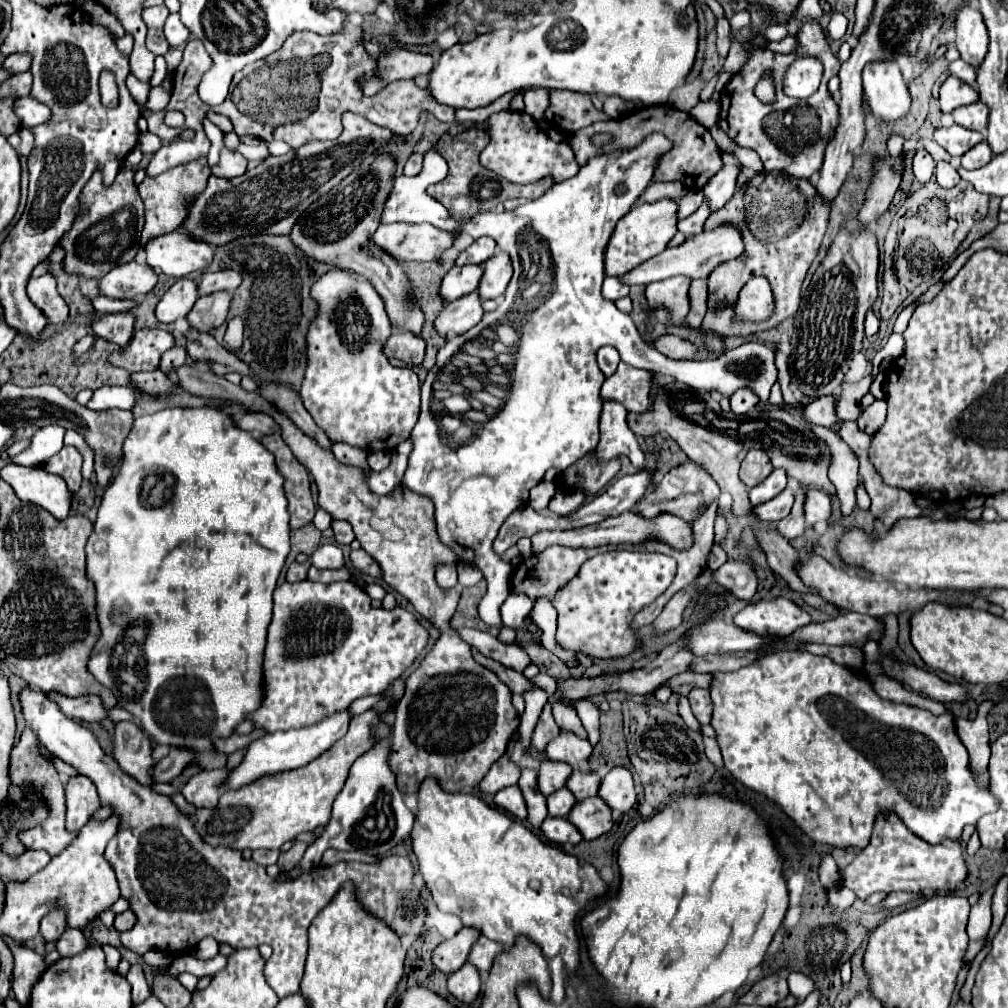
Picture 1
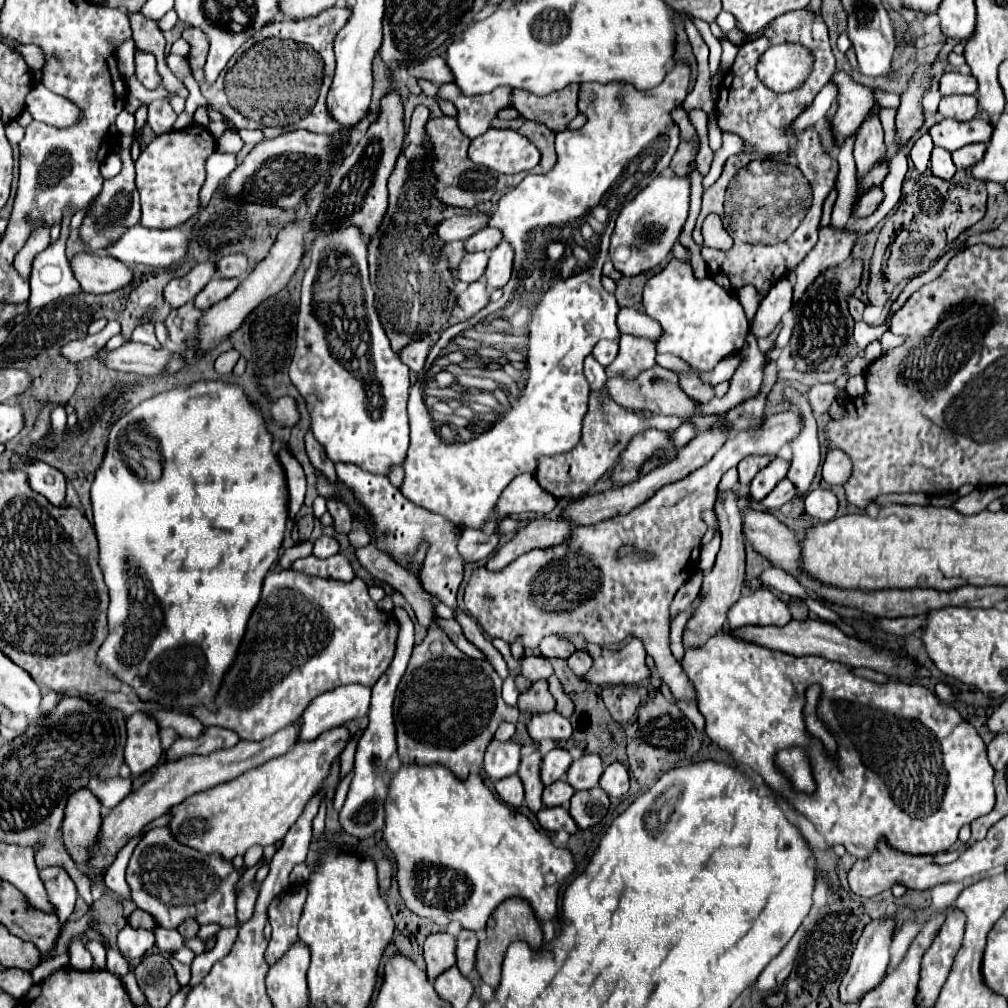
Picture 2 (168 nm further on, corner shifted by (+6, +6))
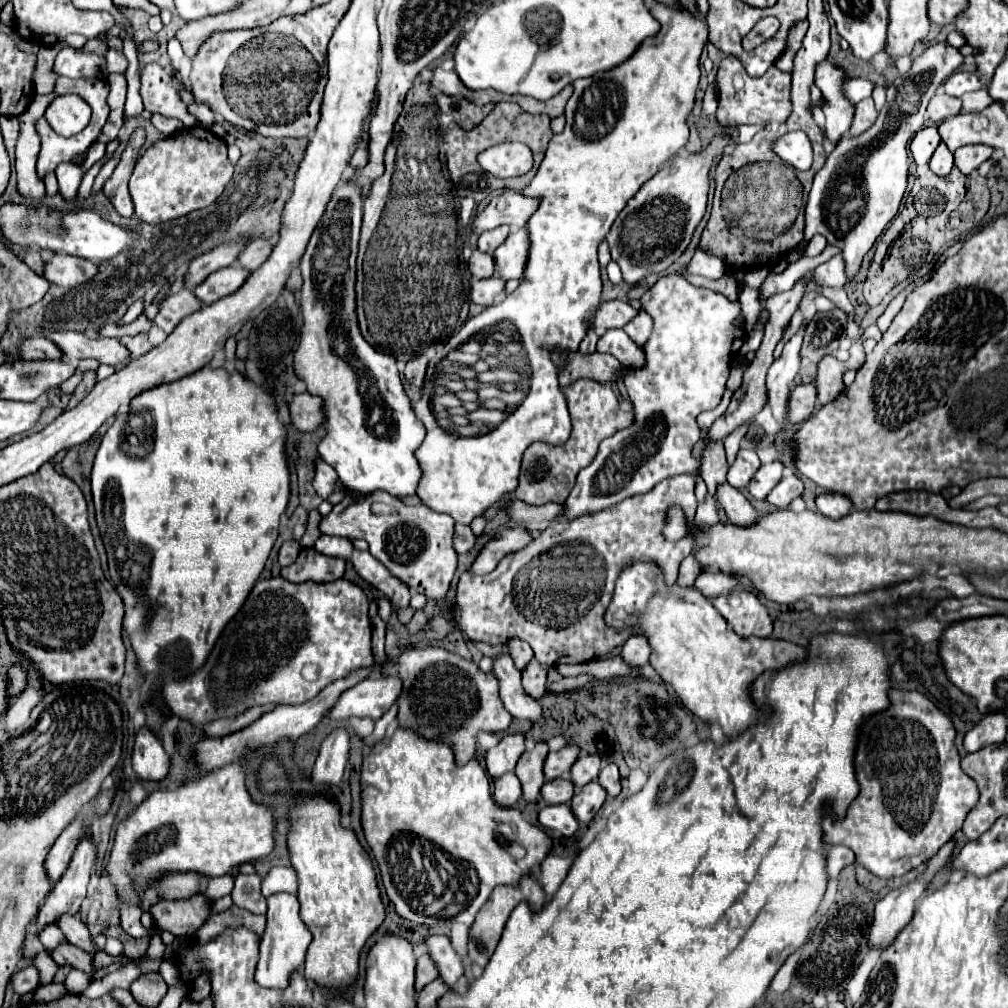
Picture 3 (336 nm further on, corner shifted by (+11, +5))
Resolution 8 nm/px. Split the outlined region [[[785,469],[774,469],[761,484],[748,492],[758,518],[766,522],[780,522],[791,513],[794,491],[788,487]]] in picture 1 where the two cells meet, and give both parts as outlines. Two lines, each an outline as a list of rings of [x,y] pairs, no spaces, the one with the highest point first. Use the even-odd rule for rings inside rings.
[[[774,469],[761,484],[748,492],[752,506],[759,506],[775,498],[785,487],[788,487],[788,476],[785,469]]]
[[[785,487],[780,494],[777,494],[772,500],[768,500],[759,506],[755,506],[755,511],[758,518],[766,522],[780,522],[791,513],[794,504],[794,491],[789,487]]]

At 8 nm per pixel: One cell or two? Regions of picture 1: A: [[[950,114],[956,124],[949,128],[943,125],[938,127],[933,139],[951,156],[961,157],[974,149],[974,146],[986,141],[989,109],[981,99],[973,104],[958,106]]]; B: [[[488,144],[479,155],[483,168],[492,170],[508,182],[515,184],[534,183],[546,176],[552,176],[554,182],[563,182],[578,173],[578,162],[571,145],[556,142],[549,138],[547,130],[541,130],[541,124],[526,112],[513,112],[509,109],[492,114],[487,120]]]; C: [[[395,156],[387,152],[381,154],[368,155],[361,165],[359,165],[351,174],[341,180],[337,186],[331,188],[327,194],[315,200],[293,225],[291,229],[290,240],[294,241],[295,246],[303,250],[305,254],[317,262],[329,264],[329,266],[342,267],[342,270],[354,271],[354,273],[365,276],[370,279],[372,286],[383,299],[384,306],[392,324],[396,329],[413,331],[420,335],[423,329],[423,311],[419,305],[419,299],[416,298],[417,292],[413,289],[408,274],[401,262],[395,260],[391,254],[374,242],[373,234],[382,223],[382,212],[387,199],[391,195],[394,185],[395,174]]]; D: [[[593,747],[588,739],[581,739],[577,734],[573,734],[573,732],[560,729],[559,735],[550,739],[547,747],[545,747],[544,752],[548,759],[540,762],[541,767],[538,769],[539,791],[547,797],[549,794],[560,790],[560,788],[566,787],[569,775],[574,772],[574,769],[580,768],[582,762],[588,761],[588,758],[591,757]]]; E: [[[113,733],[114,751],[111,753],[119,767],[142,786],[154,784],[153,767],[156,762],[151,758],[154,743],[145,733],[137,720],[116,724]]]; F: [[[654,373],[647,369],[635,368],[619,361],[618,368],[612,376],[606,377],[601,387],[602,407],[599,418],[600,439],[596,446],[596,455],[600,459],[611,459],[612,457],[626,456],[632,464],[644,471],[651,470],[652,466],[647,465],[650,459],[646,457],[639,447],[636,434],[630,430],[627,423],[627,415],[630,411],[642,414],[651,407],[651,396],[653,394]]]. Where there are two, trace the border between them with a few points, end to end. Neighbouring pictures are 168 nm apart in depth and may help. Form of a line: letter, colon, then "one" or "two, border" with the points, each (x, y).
A: two, border (956, 122), (964, 128), (980, 131), (984, 134)
B: one
C: one
D: two, border (548, 759), (565, 761), (573, 769)
E: one
F: two, border (602, 399), (615, 399), (628, 412)

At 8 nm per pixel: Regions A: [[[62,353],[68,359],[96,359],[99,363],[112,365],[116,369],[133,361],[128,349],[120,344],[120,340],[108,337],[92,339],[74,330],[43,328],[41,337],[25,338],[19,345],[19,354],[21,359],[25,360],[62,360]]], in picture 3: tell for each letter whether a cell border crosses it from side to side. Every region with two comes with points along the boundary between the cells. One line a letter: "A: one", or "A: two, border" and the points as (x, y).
A: two, border (41, 336), (46, 336), (61, 353)

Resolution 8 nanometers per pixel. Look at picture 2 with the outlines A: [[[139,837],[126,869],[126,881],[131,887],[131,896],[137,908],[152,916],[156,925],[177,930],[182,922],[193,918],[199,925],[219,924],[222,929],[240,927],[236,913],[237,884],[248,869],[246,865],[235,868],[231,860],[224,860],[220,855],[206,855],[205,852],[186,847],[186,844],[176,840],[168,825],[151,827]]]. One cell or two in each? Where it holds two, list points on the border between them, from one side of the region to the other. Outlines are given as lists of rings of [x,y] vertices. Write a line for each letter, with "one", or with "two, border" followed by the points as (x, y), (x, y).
A: one

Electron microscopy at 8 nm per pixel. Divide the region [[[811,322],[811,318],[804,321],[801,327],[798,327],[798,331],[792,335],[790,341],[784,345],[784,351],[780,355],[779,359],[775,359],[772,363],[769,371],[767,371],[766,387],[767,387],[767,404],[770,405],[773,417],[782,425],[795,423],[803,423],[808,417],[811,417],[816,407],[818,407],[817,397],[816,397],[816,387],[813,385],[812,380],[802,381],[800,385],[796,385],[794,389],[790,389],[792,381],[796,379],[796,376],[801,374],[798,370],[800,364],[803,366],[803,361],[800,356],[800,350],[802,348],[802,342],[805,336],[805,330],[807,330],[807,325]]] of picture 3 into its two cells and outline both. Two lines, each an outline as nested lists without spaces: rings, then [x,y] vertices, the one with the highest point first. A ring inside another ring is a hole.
[[[811,318],[806,319],[801,327],[798,327],[798,331],[784,345],[784,351],[782,351],[780,358],[774,360],[765,377],[767,404],[770,405],[775,420],[782,425],[787,424],[790,383],[801,374],[801,371],[798,370],[800,364],[803,366],[800,350],[809,322],[811,322]]]
[[[812,380],[802,381],[800,385],[796,385],[790,390],[787,406],[787,424],[803,423],[808,417],[811,417],[816,407],[818,407],[816,397],[816,387]]]

